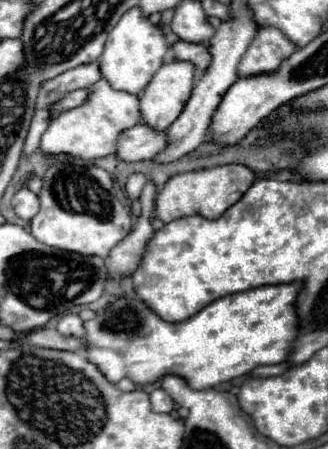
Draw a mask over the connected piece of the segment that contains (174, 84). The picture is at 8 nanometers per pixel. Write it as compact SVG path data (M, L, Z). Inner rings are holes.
M170 61L158 69L154 79L148 83L148 87L140 95L140 115L144 125L148 125L158 133L166 131L172 125L172 121L182 113L190 97L190 91L194 87L194 71L196 71L194 65L186 61Z

